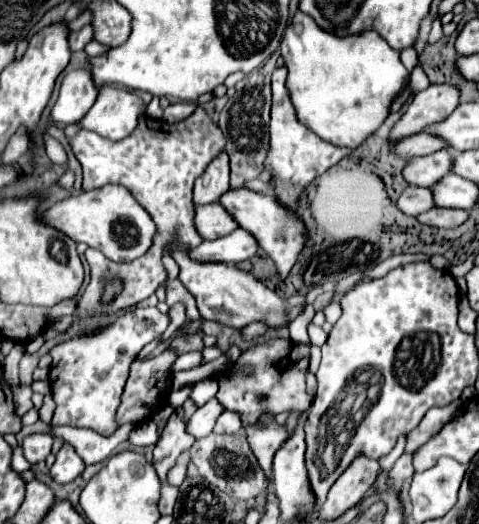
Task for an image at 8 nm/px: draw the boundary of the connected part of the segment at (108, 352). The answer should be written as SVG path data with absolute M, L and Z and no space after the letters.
M157 307L133 309L121 315L113 325L87 335L75 337L71 341L53 347L53 365L49 371L55 413L53 425L87 427L99 435L113 435L117 431L115 411L121 401L121 393L129 375L129 365L135 355L153 339L157 339L169 325L169 315L161 313Z

